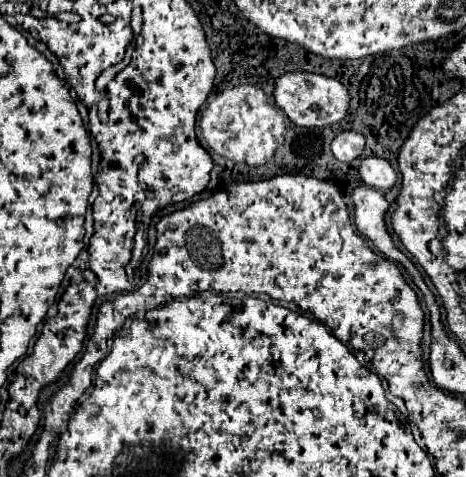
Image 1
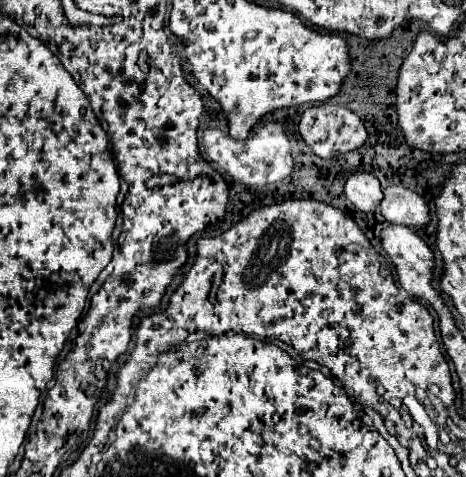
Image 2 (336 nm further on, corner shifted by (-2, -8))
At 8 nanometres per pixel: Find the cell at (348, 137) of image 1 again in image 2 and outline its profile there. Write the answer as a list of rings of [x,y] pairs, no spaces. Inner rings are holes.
[[[357,170],[347,178],[345,194],[363,212],[371,212],[383,198],[377,176],[365,170]]]

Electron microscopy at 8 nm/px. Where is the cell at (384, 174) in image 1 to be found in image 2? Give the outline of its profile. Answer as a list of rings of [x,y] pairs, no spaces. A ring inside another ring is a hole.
[[[389,186],[383,190],[381,214],[391,224],[403,224],[409,228],[421,228],[429,224],[427,202],[405,186]]]

